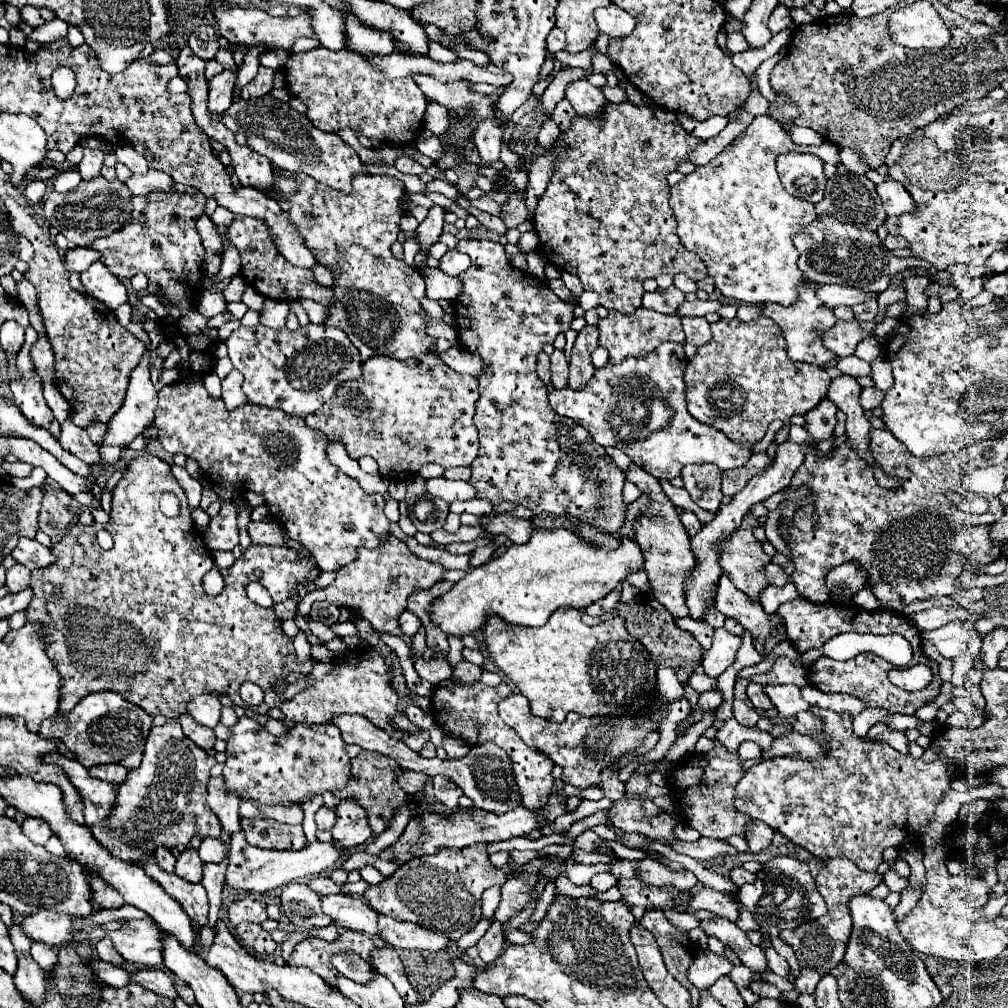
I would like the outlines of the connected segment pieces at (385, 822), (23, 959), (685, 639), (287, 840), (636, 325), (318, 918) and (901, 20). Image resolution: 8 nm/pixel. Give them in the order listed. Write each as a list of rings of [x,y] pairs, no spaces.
[[[363,750],[357,758],[351,760],[351,778],[347,782],[347,788],[335,794],[339,800],[357,798],[357,802],[369,814],[369,824],[373,828],[373,834],[381,834],[385,830],[385,826],[389,826],[395,810],[411,804],[411,796],[397,782],[397,770],[399,768],[401,766],[397,762],[393,762],[391,758],[387,758],[385,754]]]
[[[17,922],[9,928],[9,938],[19,958],[19,966],[13,976],[15,986],[25,998],[25,1002],[29,1002],[29,1006],[41,1006],[41,1002],[45,1002],[45,986],[47,986],[45,970],[31,958],[31,952],[29,952],[31,942],[29,938],[25,938]]]
[[[637,594],[629,602],[619,602],[617,608],[611,612],[611,616],[621,616],[627,620],[627,630],[631,636],[635,636],[651,654],[653,662],[657,666],[669,666],[675,670],[679,682],[687,682],[687,678],[693,674],[695,666],[701,664],[703,648],[697,642],[697,638],[691,632],[681,630],[675,624],[675,618],[653,598],[647,594]]]
[[[241,818],[241,828],[251,846],[269,850],[301,850],[305,846],[305,834],[301,826],[287,826],[275,820],[267,820],[263,830],[259,828],[259,818]]]
[[[639,308],[633,314],[621,314],[617,310],[609,310],[609,316],[599,320],[599,346],[609,352],[609,362],[619,364],[627,356],[645,356],[651,354],[661,342],[683,342],[683,328],[681,318],[677,314],[659,314],[647,308]]]
[[[287,884],[279,896],[281,910],[299,928],[323,928],[331,924],[331,918],[323,914],[319,896],[307,884]]]
[[[915,2],[897,10],[889,20],[895,42],[909,48],[937,48],[949,42],[949,30],[929,2]]]

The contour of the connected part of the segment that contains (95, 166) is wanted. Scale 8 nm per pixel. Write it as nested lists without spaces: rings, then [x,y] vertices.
[[[103,142],[97,150],[85,150],[85,156],[81,160],[81,164],[77,166],[79,174],[83,180],[89,180],[89,178],[97,178],[101,174],[101,168],[103,168],[103,158],[105,158],[105,150],[111,150],[113,146]]]

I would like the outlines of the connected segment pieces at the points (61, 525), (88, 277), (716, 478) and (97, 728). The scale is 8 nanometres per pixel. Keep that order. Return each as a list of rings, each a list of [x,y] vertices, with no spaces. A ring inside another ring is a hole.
[[[47,486],[43,508],[39,512],[39,528],[51,536],[57,538],[61,532],[67,532],[75,514],[79,510],[79,504],[73,500],[73,496],[65,494],[61,488]]]
[[[95,262],[85,272],[81,272],[81,282],[85,286],[87,296],[99,298],[111,310],[115,310],[119,304],[127,302],[127,290],[125,290],[125,286],[121,284],[121,280],[117,280],[109,272],[109,268],[103,262]]]
[[[687,464],[681,472],[685,480],[685,490],[691,494],[691,500],[709,510],[717,512],[721,506],[721,470],[713,464]]]
[[[93,692],[77,702],[77,706],[69,712],[55,714],[47,718],[39,734],[45,738],[59,738],[69,752],[77,756],[77,760],[85,766],[97,766],[97,764],[123,764],[127,770],[137,768],[143,758],[143,746],[145,738],[151,730],[153,718],[139,708],[137,704],[125,700],[117,692]]]

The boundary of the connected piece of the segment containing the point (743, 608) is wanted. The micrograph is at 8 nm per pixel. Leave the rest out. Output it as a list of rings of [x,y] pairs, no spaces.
[[[725,572],[719,576],[719,582],[715,586],[715,606],[719,612],[737,620],[751,632],[753,644],[759,654],[769,656],[773,652],[771,648],[767,650],[765,644],[767,644],[767,638],[773,632],[773,628],[781,622],[781,618],[777,614],[769,616],[757,600],[745,598],[745,594],[733,586],[729,574],[725,574]]]

